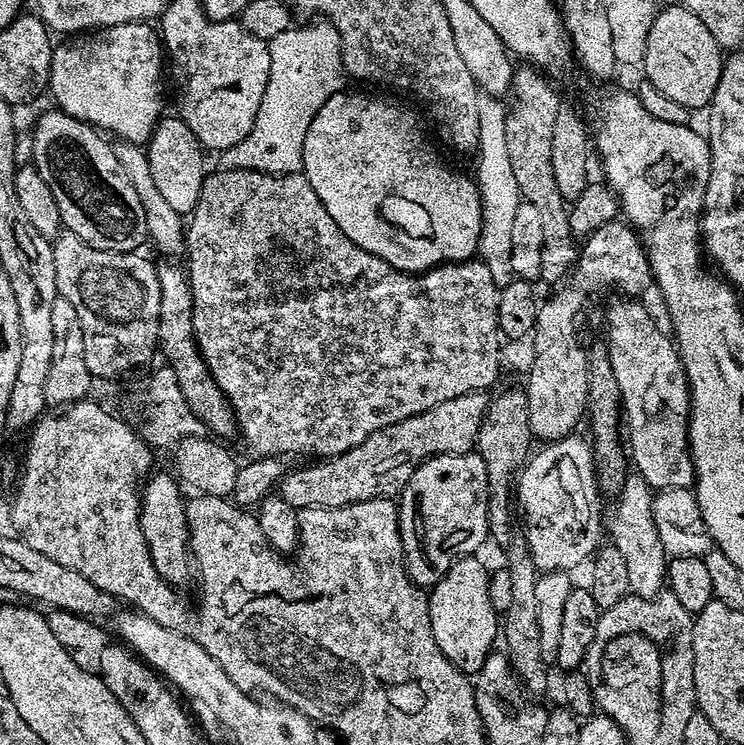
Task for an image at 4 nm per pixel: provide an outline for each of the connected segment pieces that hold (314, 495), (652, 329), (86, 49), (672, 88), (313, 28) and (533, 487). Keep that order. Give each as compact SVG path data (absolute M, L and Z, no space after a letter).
M487 391L467 392L466 395L454 398L450 402L442 402L422 414L411 416L397 424L383 425L360 445L346 450L345 453L329 456L319 462L312 462L309 468L289 471L278 485L278 495L290 507L297 510L302 508L345 508L367 500L387 500L399 497L400 489L405 488L410 482L414 470L418 470L418 466L425 464L431 456L457 456L475 449L476 439L489 405L490 396Z
M620 298L608 316L606 336L610 364L621 390L630 464L635 475L653 490L691 489L696 471L688 448L688 412L692 409L688 379L673 337L660 333L640 303L636 298Z
M148 22L119 24L113 28L101 28L80 34L69 40L72 40L69 44L57 43L52 50L50 96L52 92L56 99L55 107L68 116L91 124L97 130L113 132L121 141L147 145L161 119L160 111L164 108L164 88L160 85L160 71L163 68L165 71L166 53L159 31Z
M661 7L646 40L642 69L647 83L653 84L666 98L682 102L689 110L707 109L722 78L725 53L714 42L714 34L706 30L706 22L685 8Z
M310 22L306 28L293 26L288 31L278 34L278 38L267 41L270 50L270 70L264 94L260 98L258 114L250 134L234 148L223 149L224 168L249 168L255 172L269 172L275 176L284 176L288 172L298 172L304 166L304 143L306 130L310 130L312 120L320 107L335 92L341 91L344 71L344 53L340 44L340 31L327 22Z
M580 434L564 437L543 445L544 448L533 451L518 476L518 508L524 511L524 529L522 535L528 541L528 549L534 558L537 573L566 572L579 564L587 565L591 561L602 540L601 493L597 489L596 468L592 460L589 441Z

